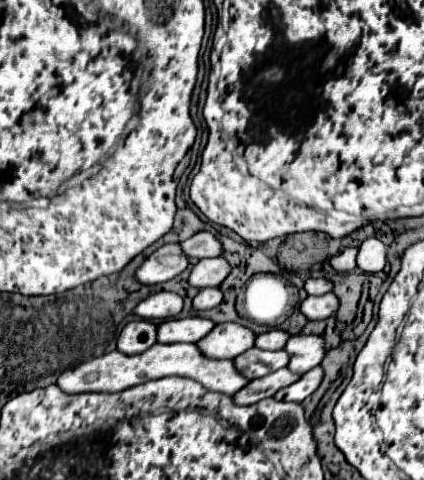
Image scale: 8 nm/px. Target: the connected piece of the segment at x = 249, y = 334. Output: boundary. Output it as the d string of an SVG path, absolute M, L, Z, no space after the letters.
M219 323L197 341L199 351L209 359L235 359L243 351L251 349L255 333L239 323Z

